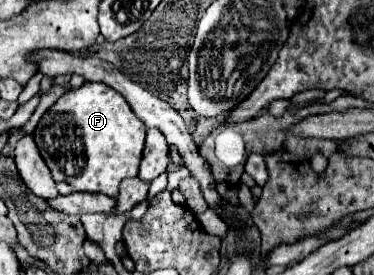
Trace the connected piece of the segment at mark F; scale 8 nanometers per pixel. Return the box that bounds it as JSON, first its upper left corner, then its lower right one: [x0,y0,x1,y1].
[33,82,147,198]

